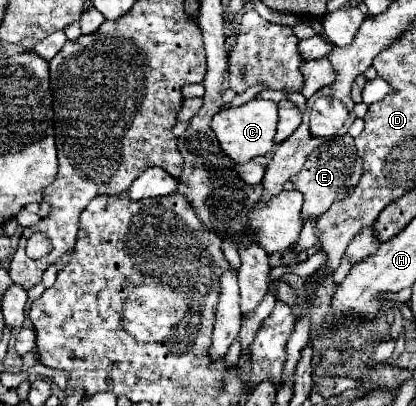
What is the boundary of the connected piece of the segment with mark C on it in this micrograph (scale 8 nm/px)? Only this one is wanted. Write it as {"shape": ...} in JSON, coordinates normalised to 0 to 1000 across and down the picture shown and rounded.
{"shape":[[[608,241],[603,251],[575,261],[575,266],[541,266],[531,281],[512,286],[507,315],[531,355],[531,369],[560,394],[560,399],[599,399],[618,384],[637,384],[656,369],[656,335],[666,315],[666,256],[627,241]]]}

